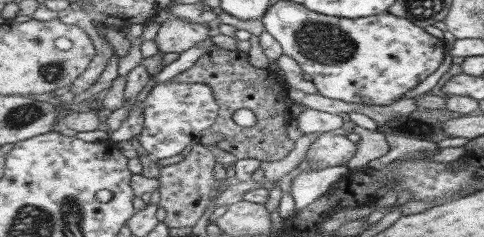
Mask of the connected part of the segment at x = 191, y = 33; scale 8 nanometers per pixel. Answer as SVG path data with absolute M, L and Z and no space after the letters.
M170 17L160 24L157 37L154 39L159 51L178 52L193 48L195 44L209 40L209 30L202 22L187 21L179 17Z

